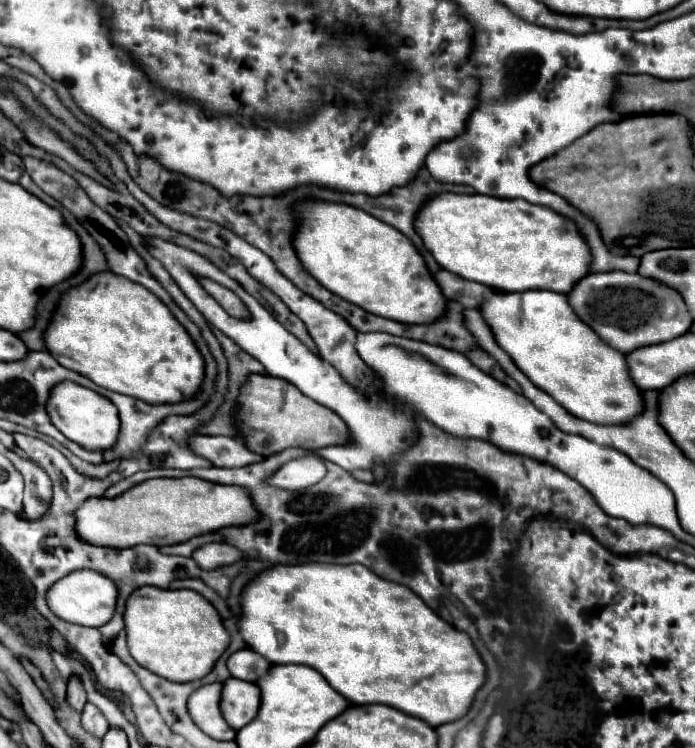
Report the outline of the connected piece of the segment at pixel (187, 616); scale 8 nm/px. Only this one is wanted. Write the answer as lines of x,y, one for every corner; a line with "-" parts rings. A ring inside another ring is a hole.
154,585
138,587
126,601
124,631
128,651
136,663
168,681
194,681
210,673
216,659
228,647
228,633
216,609
190,589
160,589

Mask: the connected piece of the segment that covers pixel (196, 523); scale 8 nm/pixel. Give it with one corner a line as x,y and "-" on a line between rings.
196,477
150,479
150,481
144,481
128,491
124,491
122,495
118,495
114,499
106,499
106,497
94,499
92,497
92,499
84,501
84,505
80,505
78,511
74,513
74,533
84,543
102,545
102,547
118,547
118,549
134,547
140,543
156,545
156,547
174,545
174,543
188,541
202,533
218,531
222,527
254,521
256,509
252,505
252,499
248,499
248,497
250,497
248,491
242,487
224,487
224,485
216,485
216,483
210,483
204,479
196,479

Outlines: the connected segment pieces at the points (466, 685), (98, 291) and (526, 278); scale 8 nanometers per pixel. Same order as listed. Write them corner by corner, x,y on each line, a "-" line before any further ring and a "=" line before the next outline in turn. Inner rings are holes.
298,563
298,565
274,565
270,569
264,569
262,573
258,573
244,589
240,595
240,619
238,619
238,633
242,637
242,641
246,643
248,649
260,653
264,659
268,659
272,665
282,665
282,663
300,663
300,665
308,665
312,669
316,669
334,691
338,691
344,699
352,701
352,703
360,705
382,704
390,705
394,709
404,711
406,715
418,717
422,721
426,721
430,727
438,727
442,723
450,723
460,719
462,715
466,715
468,707
472,705
472,699
476,695
476,691
480,689
480,685
484,683
486,677
486,667
480,659
480,655
476,653
470,637
462,631
456,631
452,625
448,625
444,619
440,619
426,603
422,603
422,599
412,593
408,587
386,581
382,577
378,577
376,573
372,573
370,569
362,567
362,565
324,565
324,563
=
112,271
90,275
84,283
62,293
52,321
44,331
44,345
62,367
92,379
104,389
148,403
178,403
190,399
204,379
204,359
168,307
146,287
140,287
=
440,193
424,201
416,211
416,233
442,269
498,291
548,289
568,293
580,277
588,275
590,251
576,231
576,225
570,219
556,215
548,207
530,205
522,199

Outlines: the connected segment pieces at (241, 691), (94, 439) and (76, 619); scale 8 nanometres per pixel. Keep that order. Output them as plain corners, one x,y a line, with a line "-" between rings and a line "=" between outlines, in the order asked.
234,677
224,681
220,697
220,713
234,731
250,723
258,707
260,707
260,689
254,683
240,681
=
62,381
58,383
58,387
52,387
48,403
46,403
46,411
48,411
48,417
52,419
52,425
58,427
58,431
64,437
82,445
84,449
104,451
116,443
118,429
120,429
118,409
96,391
90,391
72,381
=
86,569
86,571
70,573
64,579
56,581
48,589
46,603
48,603
48,609
58,619
64,619
66,623
76,623
76,625
84,625
84,627
102,627
104,623
110,621
110,617
114,613
116,595
118,595
118,589
108,577

